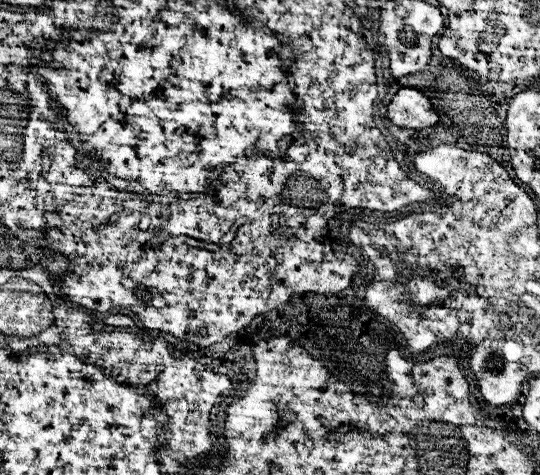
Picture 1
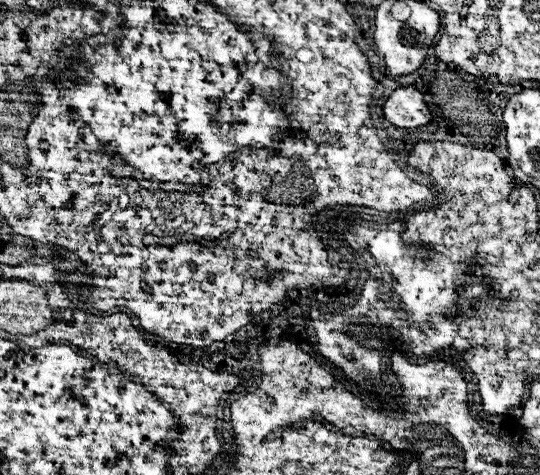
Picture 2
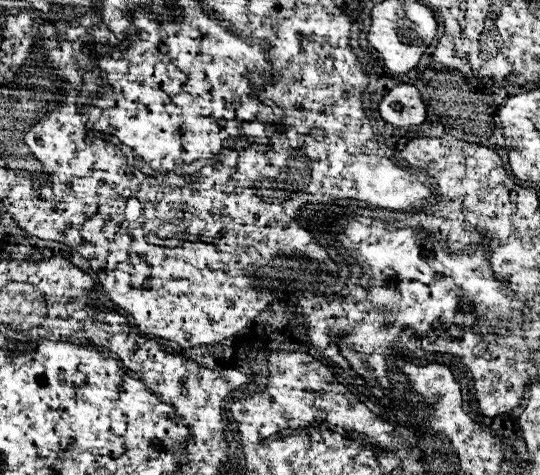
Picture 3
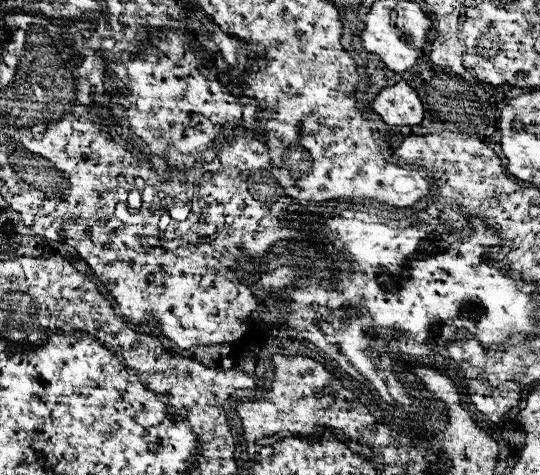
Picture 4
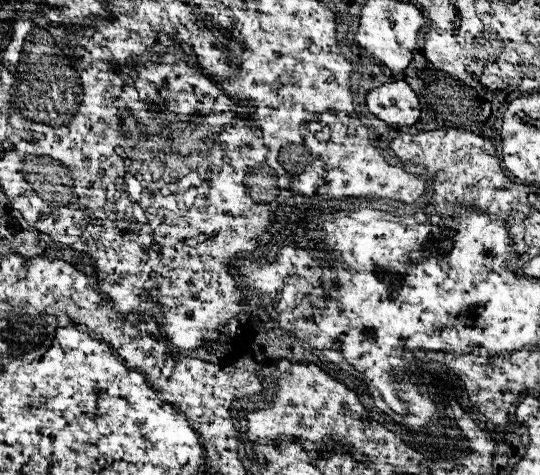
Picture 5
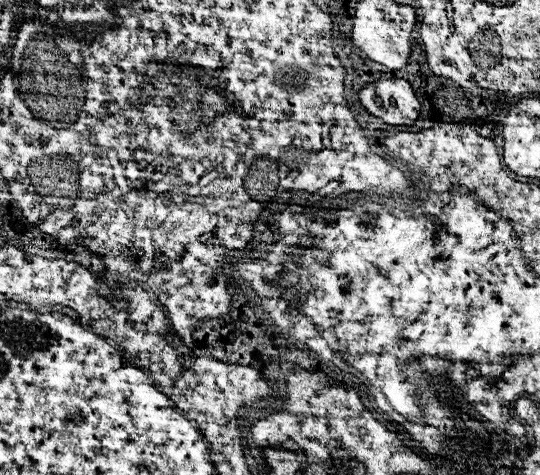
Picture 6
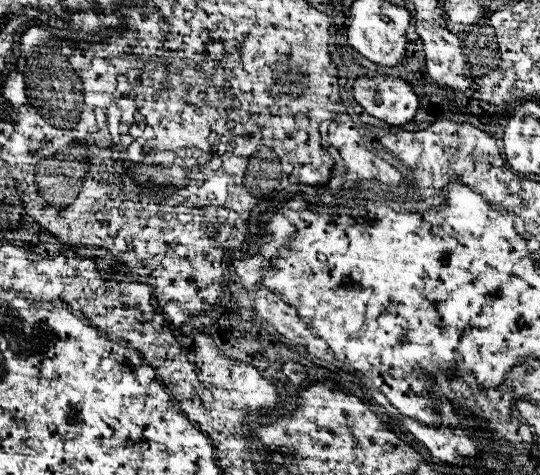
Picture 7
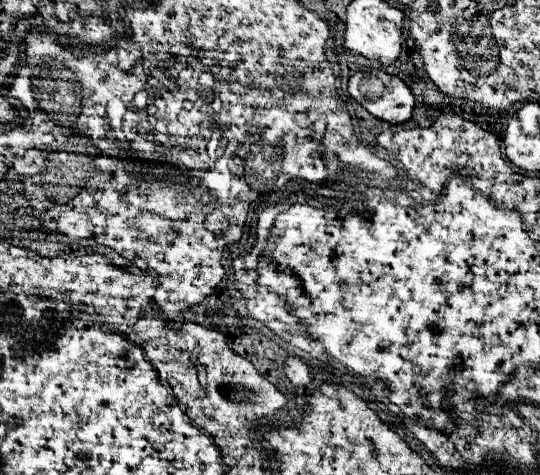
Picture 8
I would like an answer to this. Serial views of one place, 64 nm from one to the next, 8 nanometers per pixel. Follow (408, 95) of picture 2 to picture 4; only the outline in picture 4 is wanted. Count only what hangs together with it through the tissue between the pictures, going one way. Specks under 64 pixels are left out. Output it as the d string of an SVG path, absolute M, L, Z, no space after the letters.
M404 80L384 88L372 100L372 110L390 126L416 126L424 118L424 106L416 90Z

